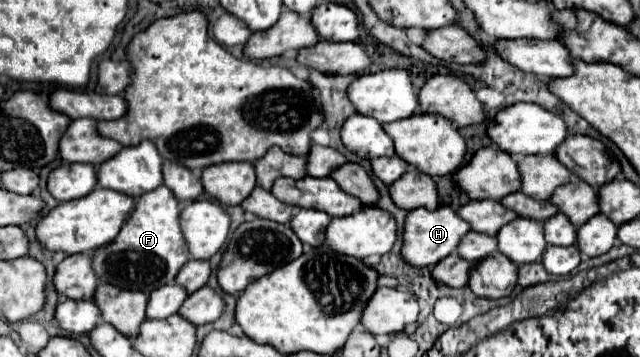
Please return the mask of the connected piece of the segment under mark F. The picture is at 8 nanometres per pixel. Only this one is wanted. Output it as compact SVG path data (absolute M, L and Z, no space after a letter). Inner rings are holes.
M166 185L142 195L118 237L110 245L96 249L92 255L94 271L100 283L144 293L174 283L174 277L188 259L190 253L180 227L180 205Z

